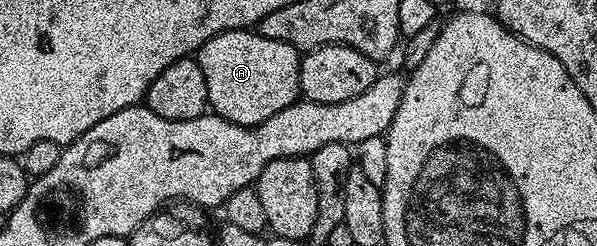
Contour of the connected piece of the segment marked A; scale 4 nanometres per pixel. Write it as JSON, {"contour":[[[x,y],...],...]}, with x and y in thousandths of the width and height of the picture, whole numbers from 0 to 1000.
{"contour":[[[394,118],[372,142],[358,142],[345,179],[330,199],[327,248],[335,260],[335,305],[345,321],[348,423],[363,476],[375,476],[385,500],[400,508],[430,508],[491,427],[504,390],[503,374],[503,236],[504,203],[486,175],[466,159],[446,159],[434,126],[422,118]]]}

